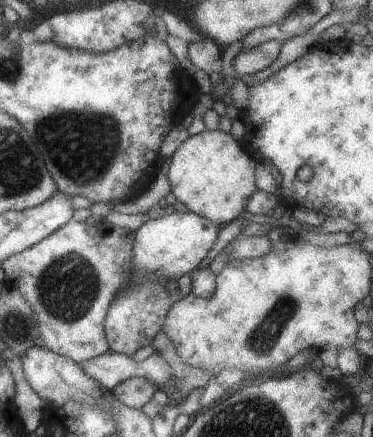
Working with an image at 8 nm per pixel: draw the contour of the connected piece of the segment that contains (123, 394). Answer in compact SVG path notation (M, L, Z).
M131 377L117 383L109 392L125 406L140 409L151 400L157 386L143 377Z

